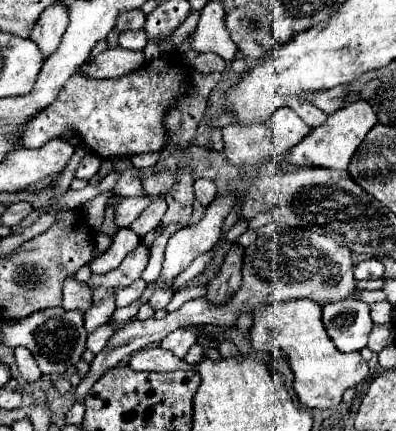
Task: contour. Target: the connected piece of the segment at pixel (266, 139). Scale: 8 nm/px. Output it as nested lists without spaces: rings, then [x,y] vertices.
[[[281,107],[273,113],[269,123],[261,123],[261,125],[227,125],[223,127],[223,143],[225,143],[225,155],[233,165],[255,165],[259,161],[271,159],[271,157],[281,157],[283,153],[287,153],[291,147],[295,147],[307,133],[311,131],[309,125],[305,125],[299,115],[295,111],[291,111],[289,107]]]

